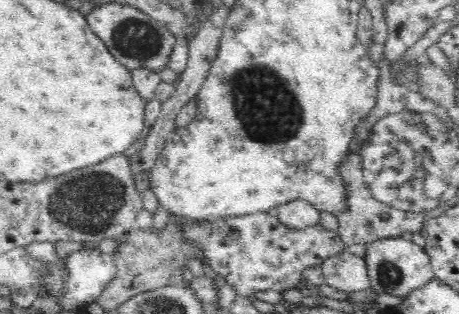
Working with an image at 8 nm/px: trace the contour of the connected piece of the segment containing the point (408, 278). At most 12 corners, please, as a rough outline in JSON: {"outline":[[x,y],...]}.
{"outline":[[368,243],[372,290],[406,297],[435,279],[424,248]]}

